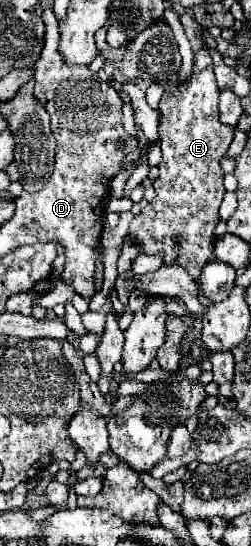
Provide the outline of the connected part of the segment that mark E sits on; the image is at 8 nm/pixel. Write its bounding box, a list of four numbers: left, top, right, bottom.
[129,48,233,280]

